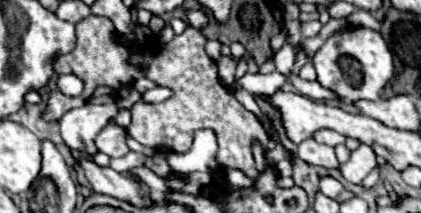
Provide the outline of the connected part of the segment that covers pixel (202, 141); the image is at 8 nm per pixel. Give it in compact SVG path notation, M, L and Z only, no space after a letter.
M202 129L202 131L196 131L190 151L170 153L168 163L172 165L172 169L180 173L194 173L194 171L210 173L218 167L216 151L218 151L216 133L212 129Z

